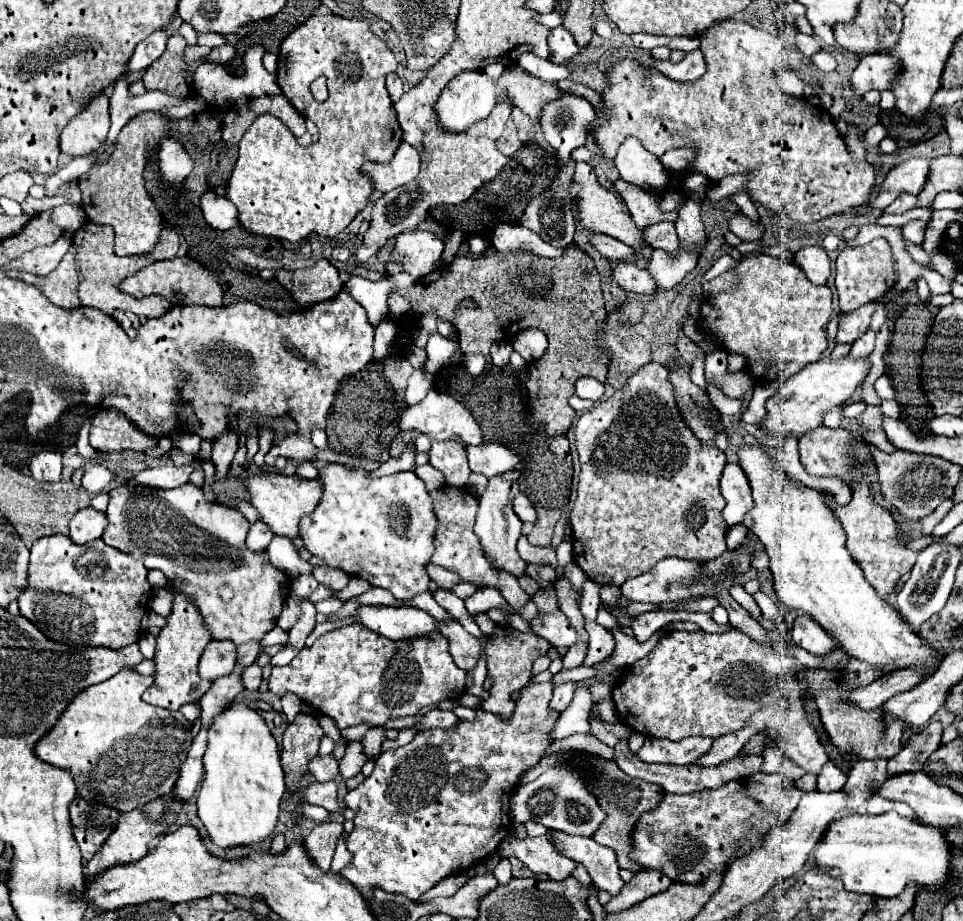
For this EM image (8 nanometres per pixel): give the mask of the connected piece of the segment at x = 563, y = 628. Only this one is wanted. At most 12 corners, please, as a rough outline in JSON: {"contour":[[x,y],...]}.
{"contour":[[540,589],[532,597],[538,615],[532,633],[554,647],[572,647],[578,635],[560,609],[556,593]]}

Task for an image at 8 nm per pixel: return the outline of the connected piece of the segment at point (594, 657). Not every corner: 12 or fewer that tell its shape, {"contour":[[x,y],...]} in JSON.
{"contour":[[586,621],[590,635],[584,665],[592,667],[612,655],[616,639],[612,631]]}

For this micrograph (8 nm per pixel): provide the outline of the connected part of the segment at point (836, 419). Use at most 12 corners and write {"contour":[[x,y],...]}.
{"contour":[[844,405],[830,409],[824,417],[826,427],[840,427]]}

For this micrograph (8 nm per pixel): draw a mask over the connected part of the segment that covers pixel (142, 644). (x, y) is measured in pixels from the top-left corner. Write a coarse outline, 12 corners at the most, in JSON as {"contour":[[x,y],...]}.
{"contour":[[140,637],[138,647],[146,659],[154,657],[156,639]]}

